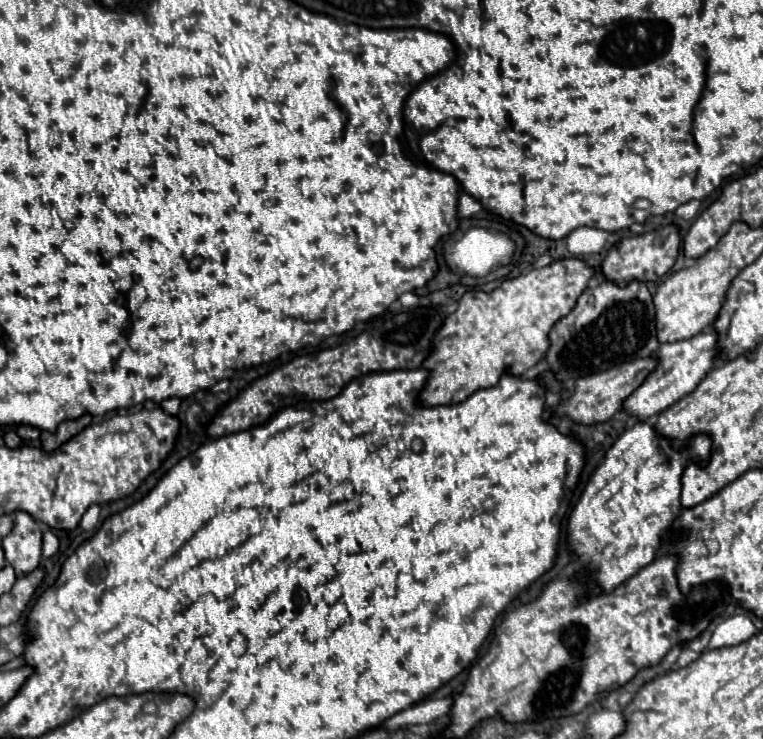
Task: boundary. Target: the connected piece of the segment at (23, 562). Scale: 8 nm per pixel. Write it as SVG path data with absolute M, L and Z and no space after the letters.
M18 511L14 529L2 539L6 561L14 567L16 575L32 573L42 557L42 531L32 515Z

